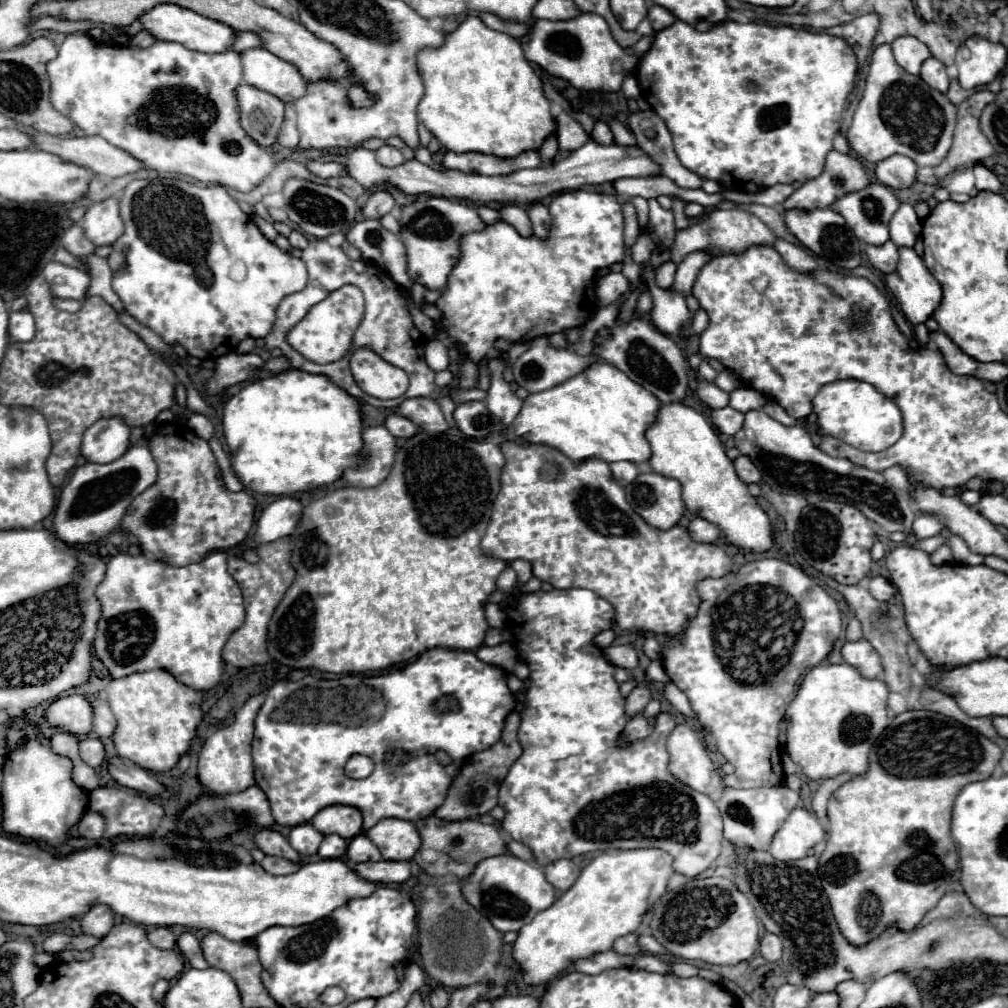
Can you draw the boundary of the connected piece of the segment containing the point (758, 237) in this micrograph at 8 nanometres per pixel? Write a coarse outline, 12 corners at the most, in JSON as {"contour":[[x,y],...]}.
{"contour":[[707,210],[679,230],[675,264],[691,252],[743,254],[775,246],[745,210]]}

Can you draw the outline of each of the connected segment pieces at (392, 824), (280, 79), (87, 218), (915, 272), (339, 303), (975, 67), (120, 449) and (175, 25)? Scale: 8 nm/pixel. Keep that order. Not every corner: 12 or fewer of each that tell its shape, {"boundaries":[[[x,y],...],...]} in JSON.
{"boundaries":[[[383,818],[365,834],[385,860],[411,860],[415,824]],[[265,48],[241,52],[243,82],[293,104],[307,82]],[[117,198],[87,208],[87,240],[111,246],[123,234]],[[899,248],[899,266],[885,276],[913,326],[943,300],[939,282],[913,248]],[[343,286],[289,332],[305,358],[335,362],[363,318],[363,292]],[[973,36],[957,50],[959,84],[985,86],[1005,68],[1007,50]],[[105,418],[83,434],[81,454],[97,464],[121,458],[131,428]],[[159,4],[141,28],[197,52],[225,52],[231,26]]]}

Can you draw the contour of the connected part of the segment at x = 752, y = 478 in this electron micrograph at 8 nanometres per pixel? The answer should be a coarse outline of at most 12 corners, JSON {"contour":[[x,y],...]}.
{"contour":[[747,456],[735,458],[737,476],[751,484],[761,482],[759,468]]}

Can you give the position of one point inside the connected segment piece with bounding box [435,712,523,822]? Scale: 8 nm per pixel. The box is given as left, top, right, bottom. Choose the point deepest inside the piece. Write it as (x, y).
(474, 791)

